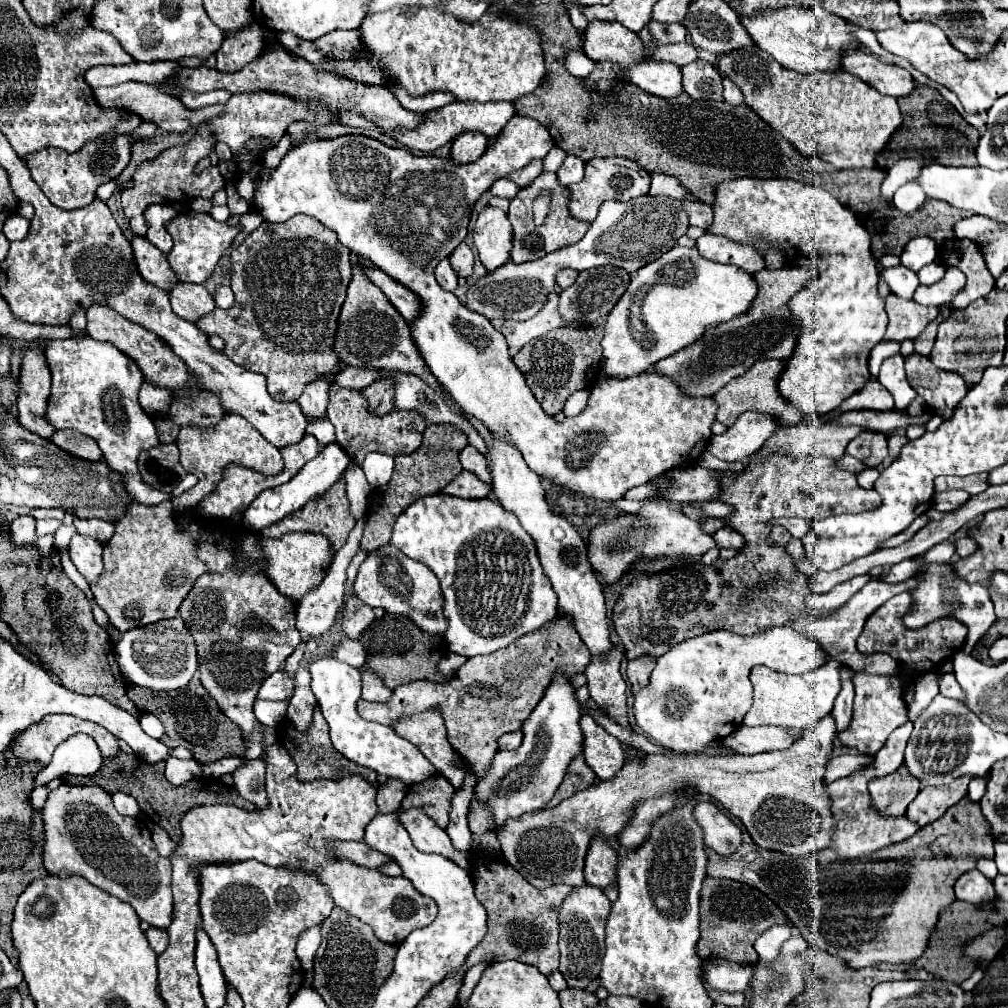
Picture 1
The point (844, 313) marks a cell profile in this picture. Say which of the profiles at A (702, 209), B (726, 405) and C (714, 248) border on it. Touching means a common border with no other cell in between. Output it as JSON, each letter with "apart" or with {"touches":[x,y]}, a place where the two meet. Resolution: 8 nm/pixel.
{"A":{"touches":[712,217]},"B":{"touches":[785,398]},"C":{"touches":[736,242]}}

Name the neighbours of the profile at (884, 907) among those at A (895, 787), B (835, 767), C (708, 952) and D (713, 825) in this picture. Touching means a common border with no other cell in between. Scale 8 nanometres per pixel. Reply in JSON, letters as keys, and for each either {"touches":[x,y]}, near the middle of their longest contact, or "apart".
{"A":"apart","B":"apart","C":{"touches":[758,890]},"D":{"touches":[721,854]}}

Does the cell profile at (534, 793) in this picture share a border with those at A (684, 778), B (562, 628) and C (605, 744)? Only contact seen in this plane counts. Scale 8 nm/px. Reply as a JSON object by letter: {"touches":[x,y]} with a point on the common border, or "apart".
{"A":{"touches":[504,825]},"B":{"touches":[544,693]},"C":{"touches":[581,731]}}

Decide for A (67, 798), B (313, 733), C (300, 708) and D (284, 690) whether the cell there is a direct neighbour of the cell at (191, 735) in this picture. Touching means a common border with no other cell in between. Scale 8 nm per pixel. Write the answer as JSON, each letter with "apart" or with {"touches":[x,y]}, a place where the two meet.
{"A":"apart","B":"apart","C":"apart","D":"apart"}

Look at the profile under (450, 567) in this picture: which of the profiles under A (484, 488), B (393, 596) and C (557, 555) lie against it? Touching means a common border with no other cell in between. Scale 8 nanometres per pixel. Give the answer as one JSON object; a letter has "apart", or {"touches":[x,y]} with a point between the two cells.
{"A":{"touches":[463,498]},"B":{"touches":[434,574]},"C":{"touches":[534,544]}}

